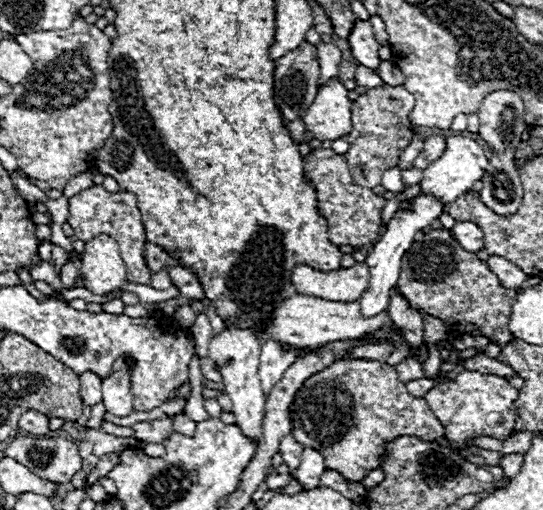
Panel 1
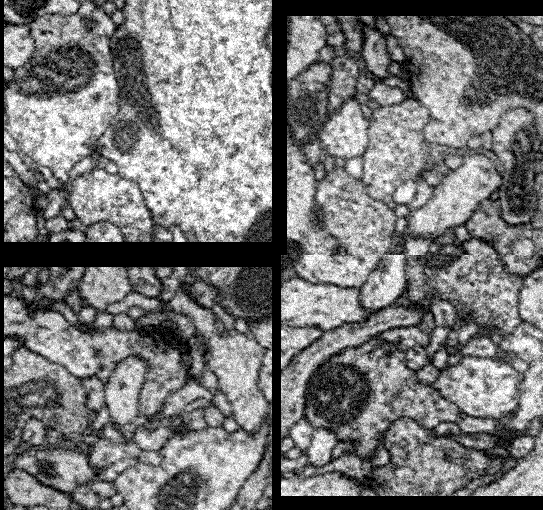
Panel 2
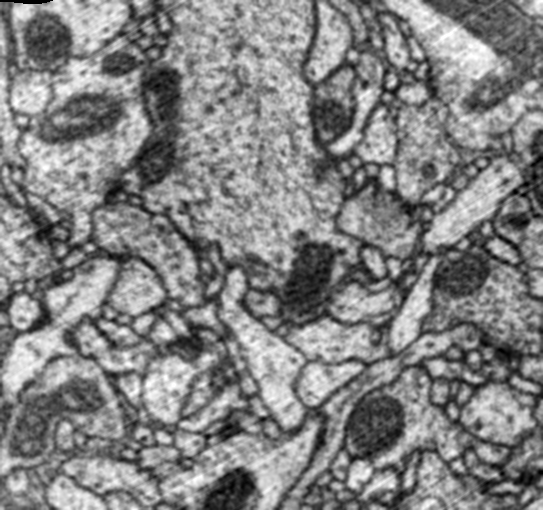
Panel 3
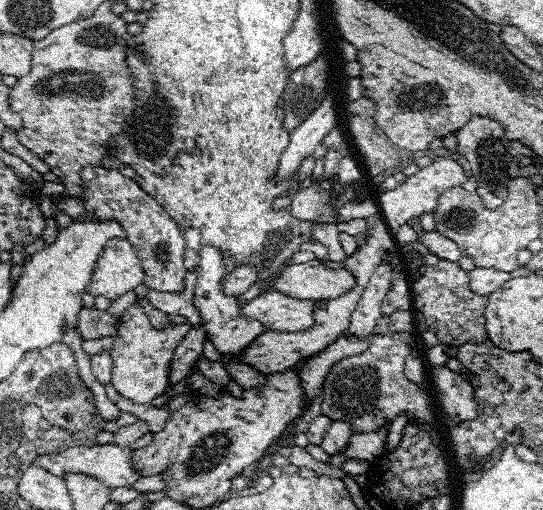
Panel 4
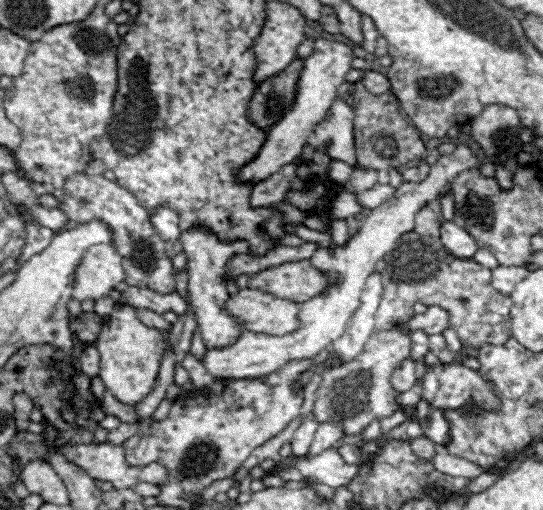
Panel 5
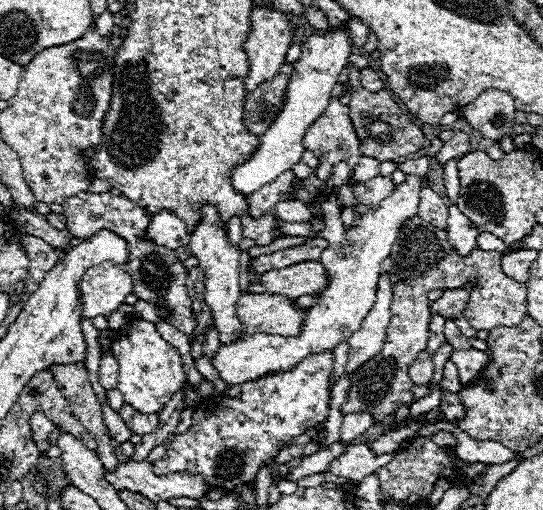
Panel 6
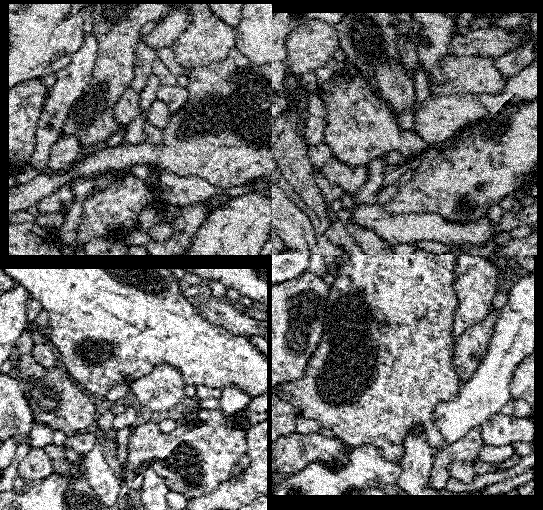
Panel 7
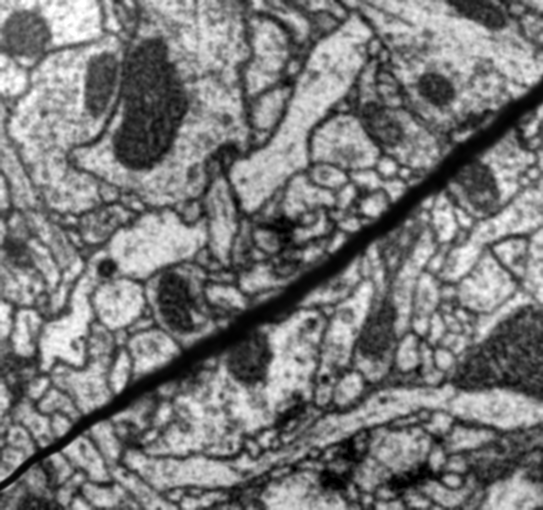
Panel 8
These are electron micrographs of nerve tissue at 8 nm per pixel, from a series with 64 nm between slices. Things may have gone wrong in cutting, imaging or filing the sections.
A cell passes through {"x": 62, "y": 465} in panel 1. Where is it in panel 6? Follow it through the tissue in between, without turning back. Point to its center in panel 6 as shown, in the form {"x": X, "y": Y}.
{"x": 136, "y": 476}

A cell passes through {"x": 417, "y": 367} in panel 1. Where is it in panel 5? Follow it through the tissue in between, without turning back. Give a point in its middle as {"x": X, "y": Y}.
{"x": 404, "y": 377}

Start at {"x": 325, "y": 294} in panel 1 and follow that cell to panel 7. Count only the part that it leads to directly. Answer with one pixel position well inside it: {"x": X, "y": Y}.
{"x": 493, "y": 43}

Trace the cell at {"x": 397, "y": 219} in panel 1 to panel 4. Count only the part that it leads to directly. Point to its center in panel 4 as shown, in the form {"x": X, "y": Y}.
{"x": 369, "y": 311}

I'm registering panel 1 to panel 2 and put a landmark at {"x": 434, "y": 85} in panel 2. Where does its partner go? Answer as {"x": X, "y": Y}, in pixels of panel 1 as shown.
{"x": 419, "y": 70}

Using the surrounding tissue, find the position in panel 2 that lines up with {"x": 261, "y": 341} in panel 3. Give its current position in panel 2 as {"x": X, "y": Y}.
{"x": 217, "y": 329}

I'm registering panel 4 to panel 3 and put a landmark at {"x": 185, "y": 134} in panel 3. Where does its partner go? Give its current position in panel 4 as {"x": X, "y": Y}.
{"x": 172, "y": 117}

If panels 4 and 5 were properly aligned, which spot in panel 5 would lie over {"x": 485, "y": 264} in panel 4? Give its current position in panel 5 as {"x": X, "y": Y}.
{"x": 504, "y": 258}

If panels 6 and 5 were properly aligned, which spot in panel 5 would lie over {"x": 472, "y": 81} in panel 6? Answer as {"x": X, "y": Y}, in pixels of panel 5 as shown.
{"x": 477, "y": 96}

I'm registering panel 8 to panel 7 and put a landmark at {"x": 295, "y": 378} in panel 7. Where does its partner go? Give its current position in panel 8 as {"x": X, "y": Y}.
{"x": 95, "y": 143}

